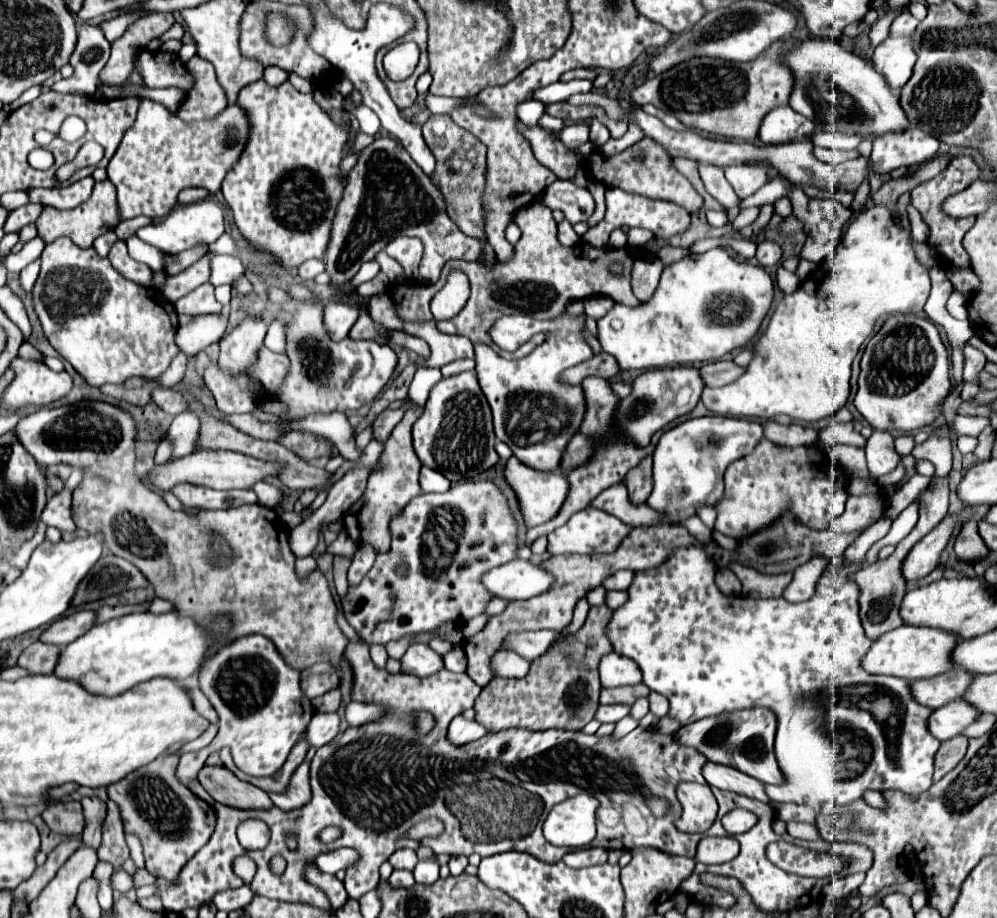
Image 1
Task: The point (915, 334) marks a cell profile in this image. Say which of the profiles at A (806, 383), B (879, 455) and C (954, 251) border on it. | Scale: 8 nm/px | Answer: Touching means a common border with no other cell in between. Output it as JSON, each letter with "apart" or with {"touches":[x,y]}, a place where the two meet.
{"A":{"touches":[904,313]},"B":{"touches":[884,430]},"C":"apart"}

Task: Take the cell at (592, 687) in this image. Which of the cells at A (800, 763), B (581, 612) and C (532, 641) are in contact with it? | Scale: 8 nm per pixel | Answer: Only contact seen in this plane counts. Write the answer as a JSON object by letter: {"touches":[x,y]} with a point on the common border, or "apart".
{"A":{"touches":[607,630]},"B":{"touches":[580,627]},"C":{"touches":[546,651]}}

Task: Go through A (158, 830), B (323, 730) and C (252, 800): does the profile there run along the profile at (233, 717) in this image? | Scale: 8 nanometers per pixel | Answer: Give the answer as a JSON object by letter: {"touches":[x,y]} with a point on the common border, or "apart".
{"A":{"touches":[176,777]},"B":{"touches":[308,725]},"C":{"touches":[199,770]}}

